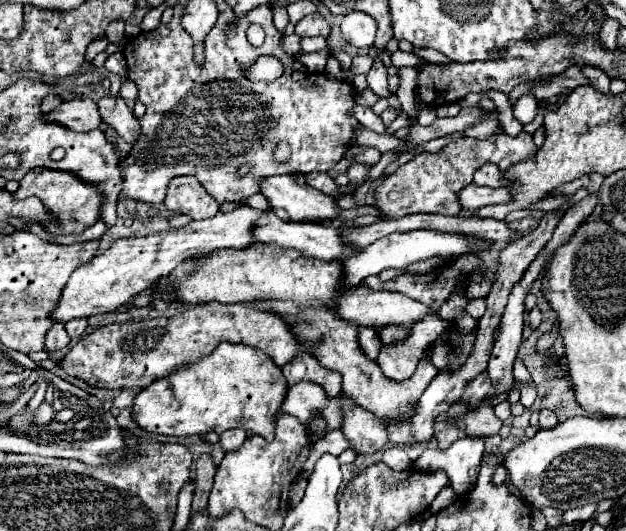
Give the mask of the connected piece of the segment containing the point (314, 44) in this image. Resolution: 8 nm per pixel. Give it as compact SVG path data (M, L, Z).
M303 38L301 40L301 48L303 52L319 52L321 48L325 48L327 42L323 38Z

